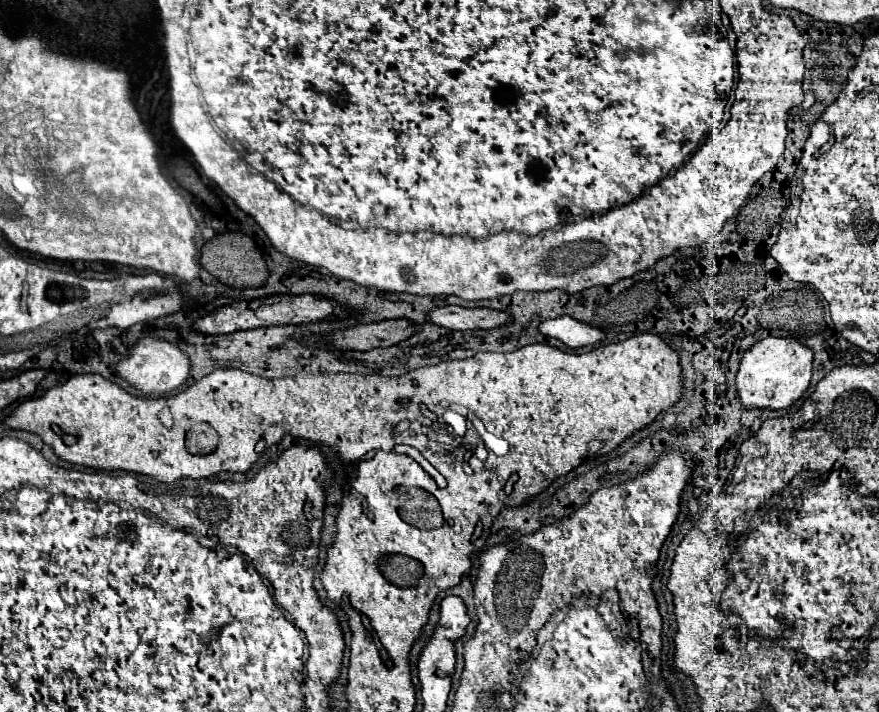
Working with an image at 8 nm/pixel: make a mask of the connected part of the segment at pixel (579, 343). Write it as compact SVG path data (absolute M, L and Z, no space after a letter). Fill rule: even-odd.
M560 316L556 320L546 320L540 324L540 332L544 336L554 336L562 340L568 348L582 348L588 344L602 342L606 334L600 328L594 328L586 322L578 322L570 316Z

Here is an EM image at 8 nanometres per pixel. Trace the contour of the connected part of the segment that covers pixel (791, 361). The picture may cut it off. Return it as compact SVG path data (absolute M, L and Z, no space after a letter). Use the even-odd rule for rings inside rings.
M768 336L756 342L742 358L738 370L738 392L746 408L788 408L808 390L812 378L812 350L798 338Z

